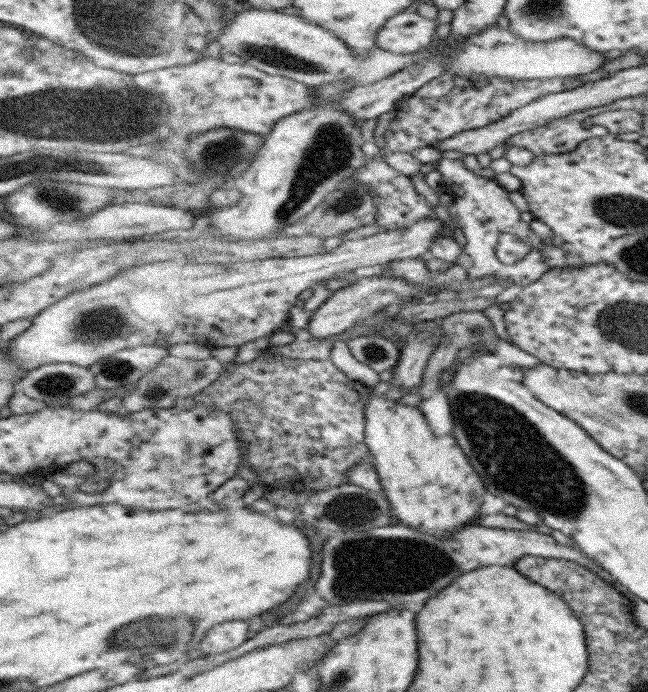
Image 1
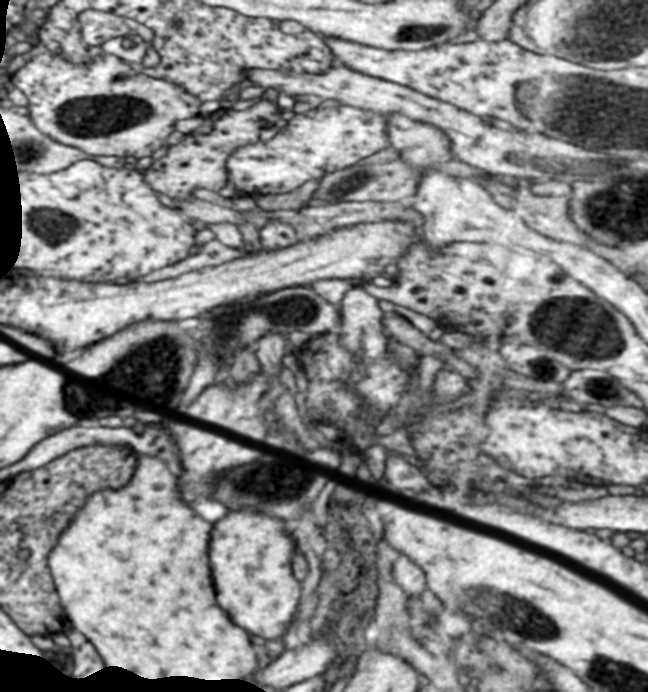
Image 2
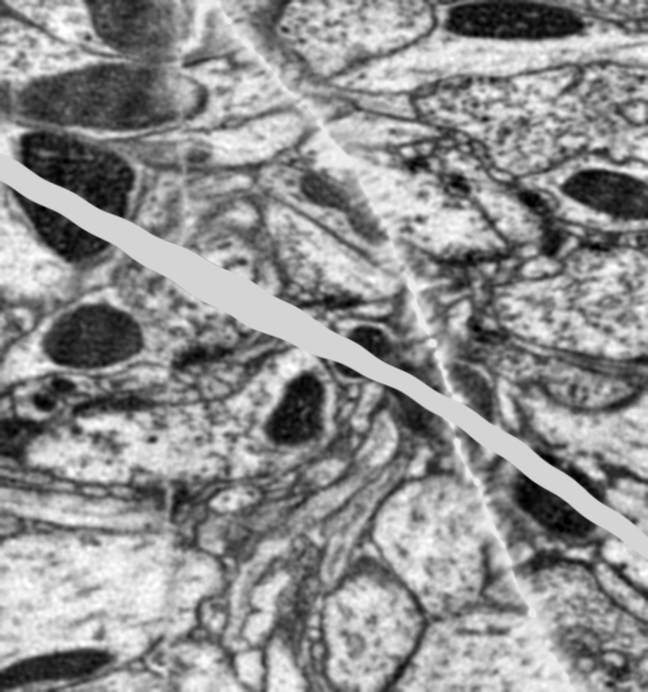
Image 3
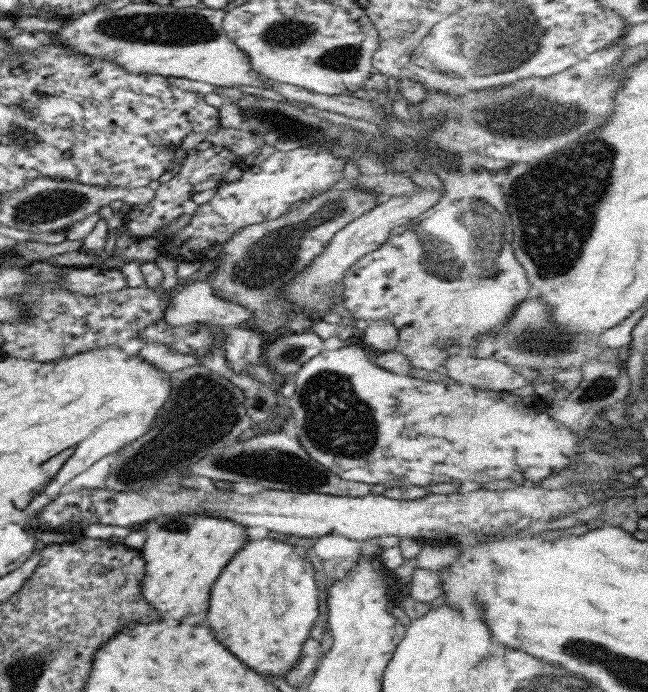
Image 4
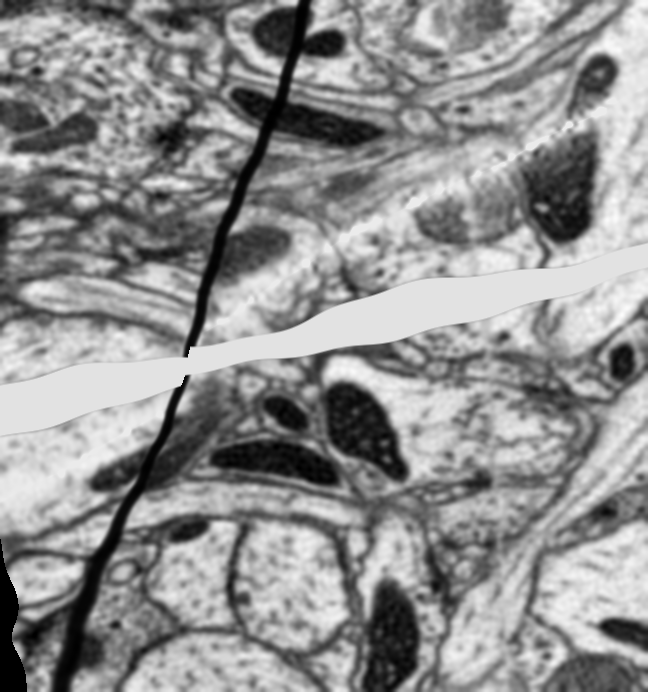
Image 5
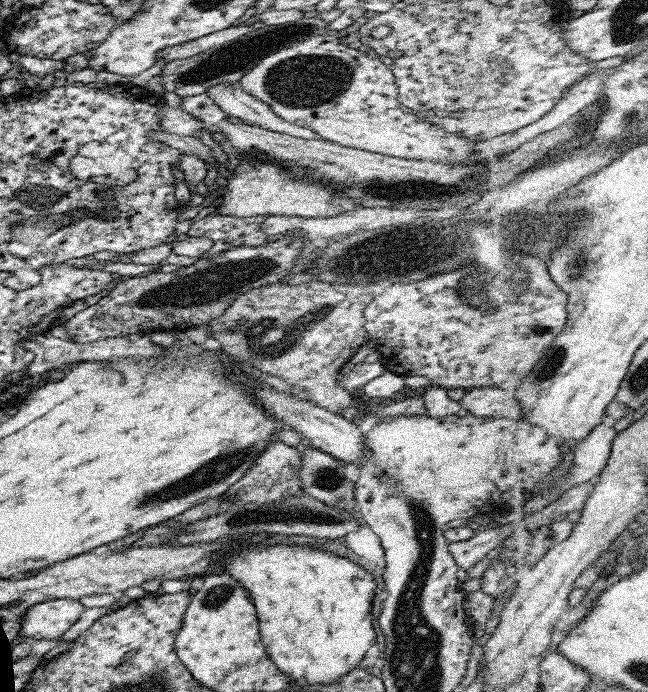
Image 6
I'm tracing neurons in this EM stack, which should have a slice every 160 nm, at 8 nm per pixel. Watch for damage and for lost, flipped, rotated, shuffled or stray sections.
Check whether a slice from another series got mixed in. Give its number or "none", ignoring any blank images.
none

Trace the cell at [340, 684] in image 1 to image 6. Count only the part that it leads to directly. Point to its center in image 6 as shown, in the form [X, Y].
[314, 609]

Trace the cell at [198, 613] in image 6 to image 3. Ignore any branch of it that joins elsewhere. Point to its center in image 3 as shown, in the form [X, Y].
[433, 534]

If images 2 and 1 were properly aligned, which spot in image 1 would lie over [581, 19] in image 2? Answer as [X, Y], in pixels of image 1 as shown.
[154, 26]

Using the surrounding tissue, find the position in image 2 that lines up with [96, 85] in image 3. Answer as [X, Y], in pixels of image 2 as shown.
[625, 105]

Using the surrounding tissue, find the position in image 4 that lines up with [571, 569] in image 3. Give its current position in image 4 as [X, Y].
[75, 554]

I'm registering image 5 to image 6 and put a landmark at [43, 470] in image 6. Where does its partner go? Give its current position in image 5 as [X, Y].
[21, 441]

